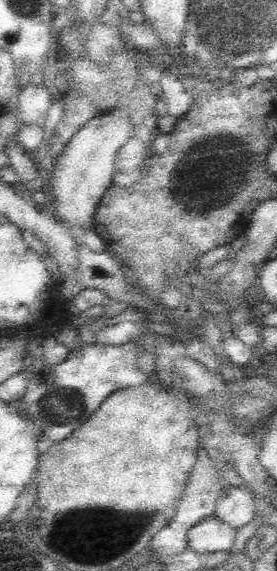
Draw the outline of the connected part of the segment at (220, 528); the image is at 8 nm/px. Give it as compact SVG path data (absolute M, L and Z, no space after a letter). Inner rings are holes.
M214 516L205 518L188 532L188 548L199 554L229 552L235 529Z

